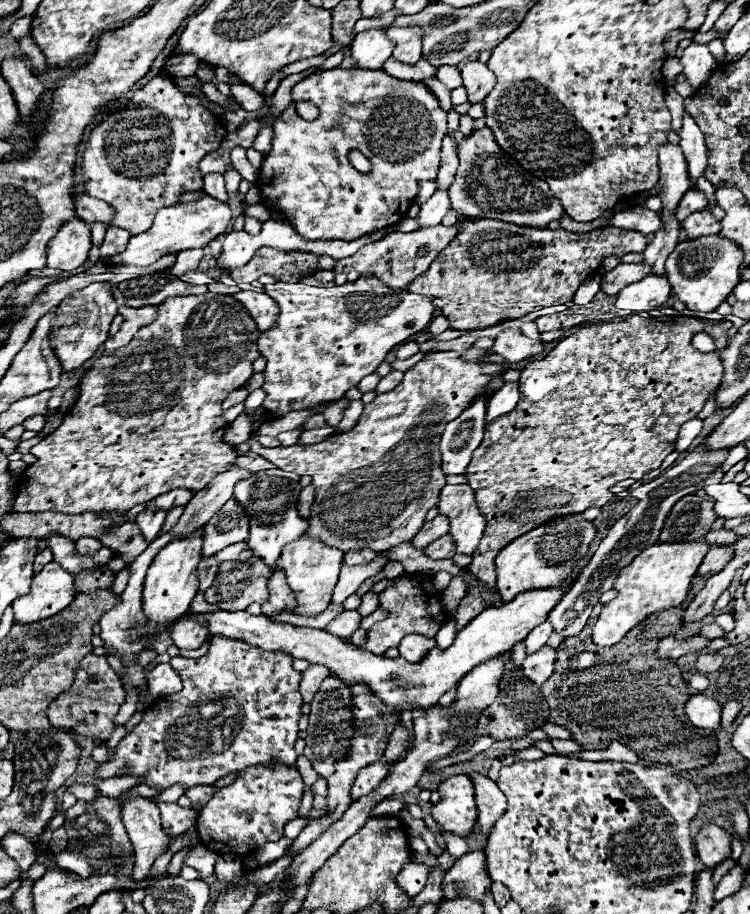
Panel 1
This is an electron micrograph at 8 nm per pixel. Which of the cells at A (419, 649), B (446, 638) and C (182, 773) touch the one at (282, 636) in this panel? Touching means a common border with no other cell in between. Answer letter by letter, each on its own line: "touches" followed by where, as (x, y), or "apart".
A: touches (418, 660)
B: touches (448, 646)
C: touches (255, 645)

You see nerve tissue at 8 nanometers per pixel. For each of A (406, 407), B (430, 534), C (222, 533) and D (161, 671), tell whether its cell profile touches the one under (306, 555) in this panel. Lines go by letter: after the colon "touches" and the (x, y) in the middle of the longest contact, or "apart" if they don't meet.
A: touches (325, 543)
B: apart
C: apart
D: apart

